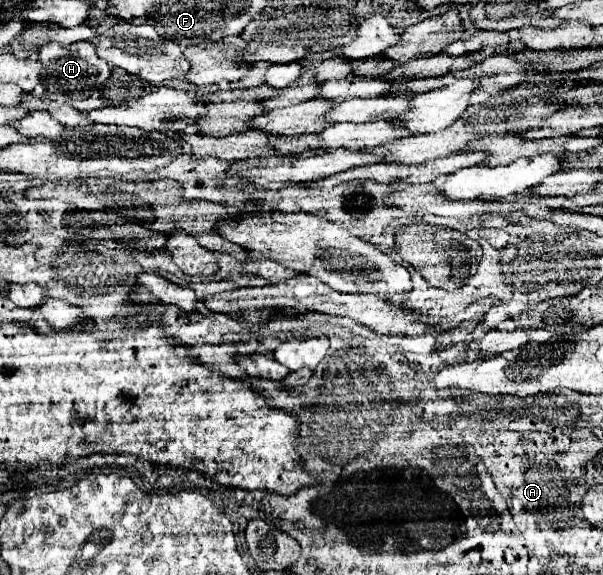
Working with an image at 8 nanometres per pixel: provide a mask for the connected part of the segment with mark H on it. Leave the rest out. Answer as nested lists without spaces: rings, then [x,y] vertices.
[[[49,42],[39,48],[39,62],[41,62],[41,82],[47,92],[75,92],[75,90],[89,90],[101,88],[109,80],[109,66],[95,54],[95,46],[91,42],[73,42],[69,46],[61,46],[57,42]]]

